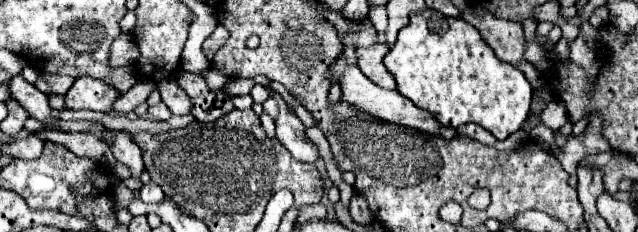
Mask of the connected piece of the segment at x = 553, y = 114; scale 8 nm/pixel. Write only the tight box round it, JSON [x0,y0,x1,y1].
[542,102,568,132]

